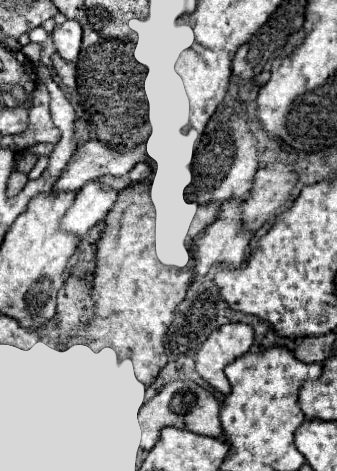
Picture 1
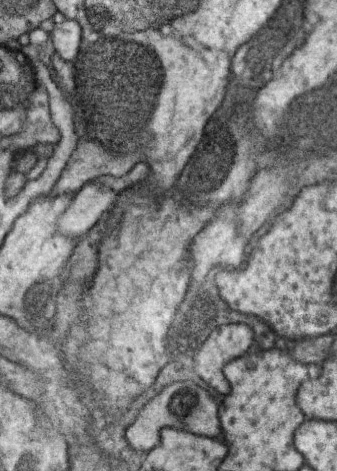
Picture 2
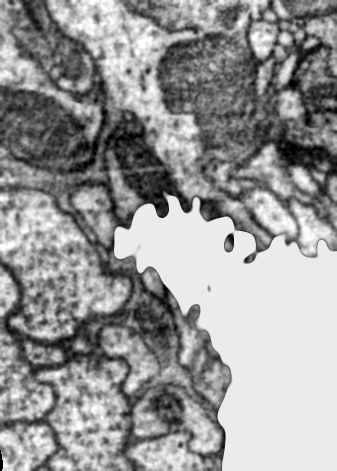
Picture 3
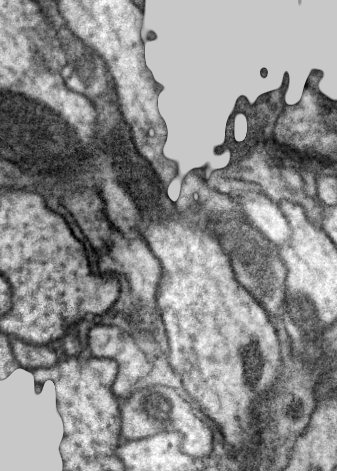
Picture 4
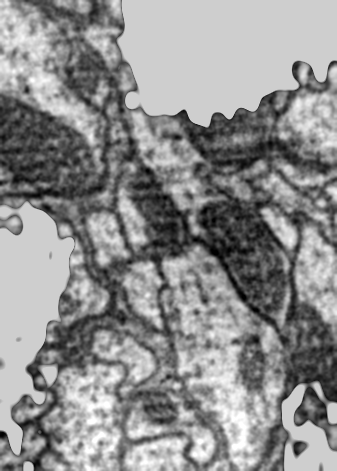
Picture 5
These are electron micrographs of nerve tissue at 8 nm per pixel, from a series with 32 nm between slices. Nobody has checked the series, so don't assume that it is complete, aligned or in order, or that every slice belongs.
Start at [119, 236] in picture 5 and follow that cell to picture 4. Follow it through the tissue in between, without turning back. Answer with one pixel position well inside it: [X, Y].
[88, 208]

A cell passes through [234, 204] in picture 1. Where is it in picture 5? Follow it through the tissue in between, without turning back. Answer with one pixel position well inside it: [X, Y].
[142, 283]

